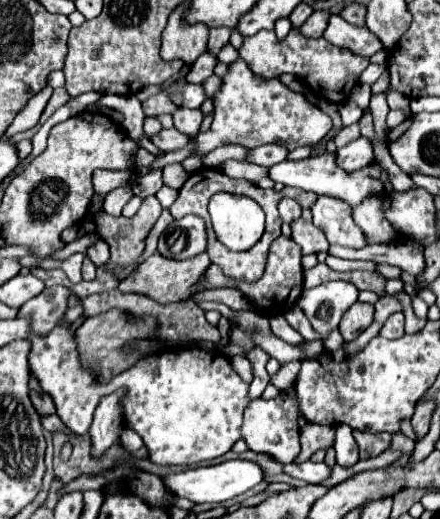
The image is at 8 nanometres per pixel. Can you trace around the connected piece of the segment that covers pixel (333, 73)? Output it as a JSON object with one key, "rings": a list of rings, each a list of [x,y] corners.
{"rings":[[[296,27],[290,31],[290,35],[284,41],[278,41],[274,31],[260,31],[256,35],[244,37],[244,43],[238,53],[240,53],[240,59],[244,59],[246,65],[256,75],[270,79],[270,77],[278,77],[282,73],[292,73],[302,83],[310,85],[318,97],[330,99],[334,103],[342,103],[350,97],[350,91],[358,83],[360,73],[370,63],[368,57],[360,57],[360,55],[352,53],[350,49],[334,47],[334,45],[326,43],[326,39],[322,39],[322,37],[320,39],[302,37]]]}

